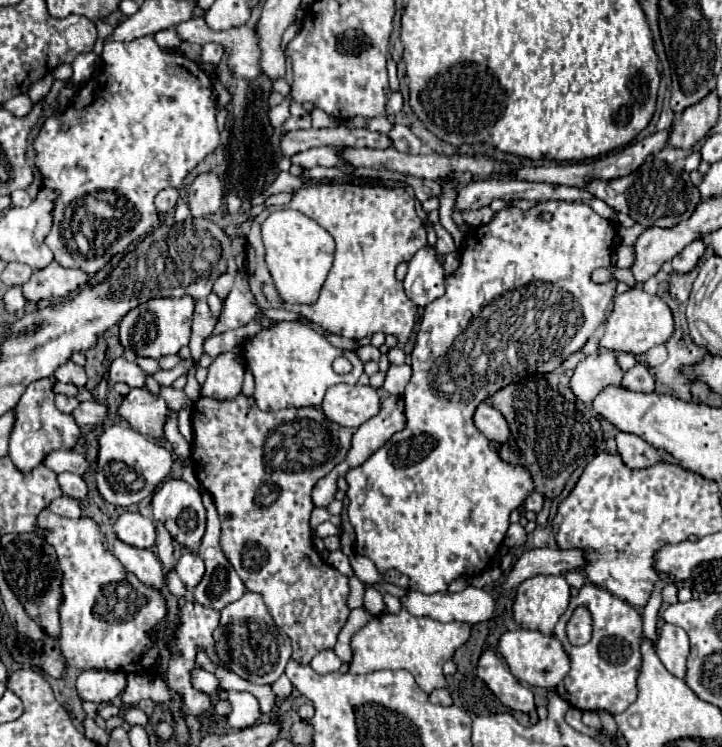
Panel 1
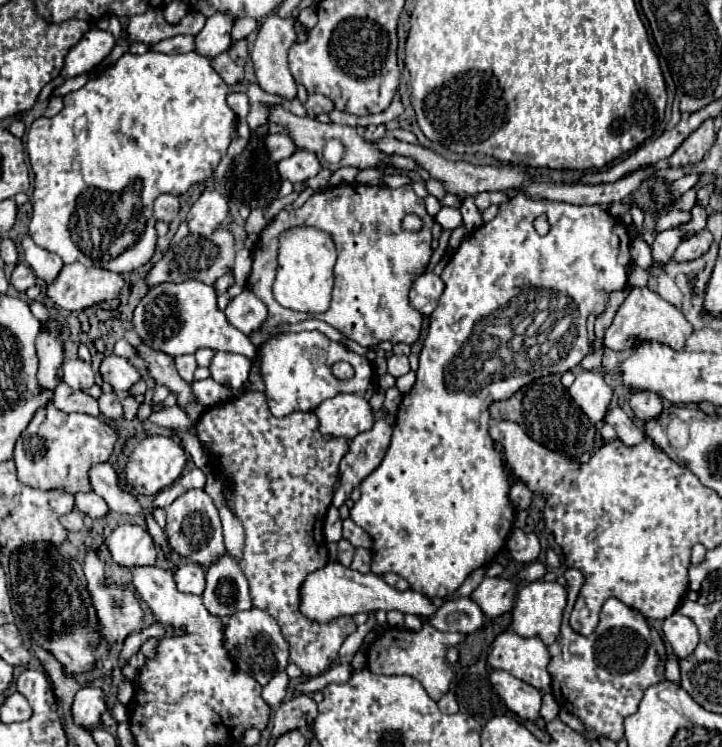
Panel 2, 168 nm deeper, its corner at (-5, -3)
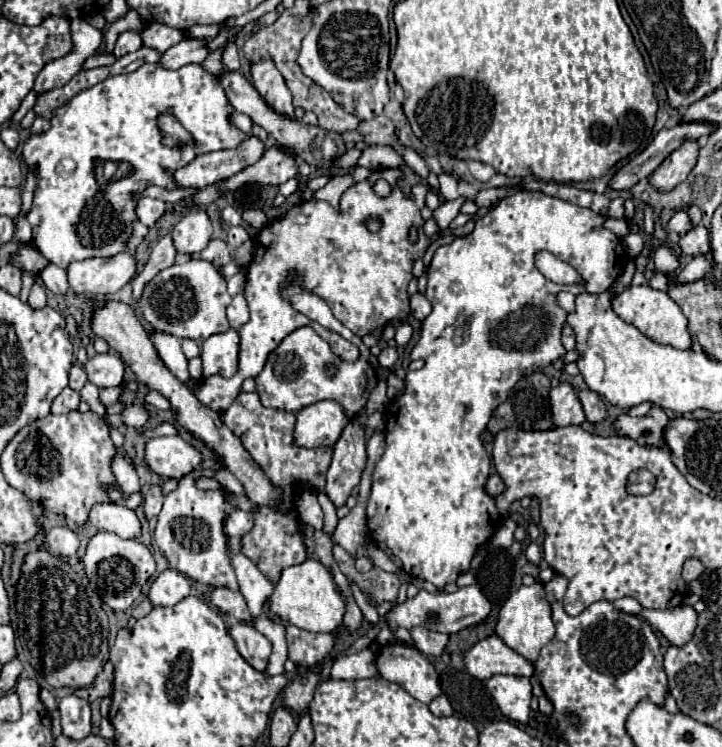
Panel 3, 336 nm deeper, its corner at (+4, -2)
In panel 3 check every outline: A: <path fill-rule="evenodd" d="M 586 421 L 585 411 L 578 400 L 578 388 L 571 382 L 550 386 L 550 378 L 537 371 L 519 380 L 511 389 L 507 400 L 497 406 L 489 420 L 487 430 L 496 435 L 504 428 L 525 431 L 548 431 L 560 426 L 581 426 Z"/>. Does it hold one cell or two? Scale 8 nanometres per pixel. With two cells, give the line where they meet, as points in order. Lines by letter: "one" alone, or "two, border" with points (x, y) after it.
A: two, border (552, 387), (548, 393), (549, 411), (553, 421), (558, 426)

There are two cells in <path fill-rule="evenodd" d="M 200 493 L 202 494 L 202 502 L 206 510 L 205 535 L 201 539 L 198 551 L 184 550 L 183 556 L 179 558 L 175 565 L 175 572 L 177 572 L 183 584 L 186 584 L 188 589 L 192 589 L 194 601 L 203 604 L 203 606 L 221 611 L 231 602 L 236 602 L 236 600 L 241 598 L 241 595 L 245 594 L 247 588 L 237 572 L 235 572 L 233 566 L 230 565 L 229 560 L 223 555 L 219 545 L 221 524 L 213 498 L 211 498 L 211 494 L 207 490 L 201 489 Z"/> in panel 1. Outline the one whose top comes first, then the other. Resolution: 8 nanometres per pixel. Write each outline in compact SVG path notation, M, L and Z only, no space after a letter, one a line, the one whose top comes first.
M201 489L200 493L202 494L202 502L206 510L206 527L205 535L203 535L203 539L201 539L198 548L198 554L201 556L201 559L203 559L206 570L201 582L199 582L197 587L192 589L192 595L194 601L199 602L199 604L221 611L225 606L231 604L231 602L236 602L236 600L241 598L241 595L245 594L247 588L245 584L243 584L243 581L241 581L241 578L239 578L237 572L235 572L233 566L230 565L229 560L223 555L219 545L221 524L214 506L213 498L211 498L211 494L209 494L207 490Z
M184 550L183 556L179 558L175 565L175 572L177 572L177 575L179 575L179 578L183 581L183 584L186 584L188 589L197 587L205 575L205 570L205 563L203 563L198 551Z

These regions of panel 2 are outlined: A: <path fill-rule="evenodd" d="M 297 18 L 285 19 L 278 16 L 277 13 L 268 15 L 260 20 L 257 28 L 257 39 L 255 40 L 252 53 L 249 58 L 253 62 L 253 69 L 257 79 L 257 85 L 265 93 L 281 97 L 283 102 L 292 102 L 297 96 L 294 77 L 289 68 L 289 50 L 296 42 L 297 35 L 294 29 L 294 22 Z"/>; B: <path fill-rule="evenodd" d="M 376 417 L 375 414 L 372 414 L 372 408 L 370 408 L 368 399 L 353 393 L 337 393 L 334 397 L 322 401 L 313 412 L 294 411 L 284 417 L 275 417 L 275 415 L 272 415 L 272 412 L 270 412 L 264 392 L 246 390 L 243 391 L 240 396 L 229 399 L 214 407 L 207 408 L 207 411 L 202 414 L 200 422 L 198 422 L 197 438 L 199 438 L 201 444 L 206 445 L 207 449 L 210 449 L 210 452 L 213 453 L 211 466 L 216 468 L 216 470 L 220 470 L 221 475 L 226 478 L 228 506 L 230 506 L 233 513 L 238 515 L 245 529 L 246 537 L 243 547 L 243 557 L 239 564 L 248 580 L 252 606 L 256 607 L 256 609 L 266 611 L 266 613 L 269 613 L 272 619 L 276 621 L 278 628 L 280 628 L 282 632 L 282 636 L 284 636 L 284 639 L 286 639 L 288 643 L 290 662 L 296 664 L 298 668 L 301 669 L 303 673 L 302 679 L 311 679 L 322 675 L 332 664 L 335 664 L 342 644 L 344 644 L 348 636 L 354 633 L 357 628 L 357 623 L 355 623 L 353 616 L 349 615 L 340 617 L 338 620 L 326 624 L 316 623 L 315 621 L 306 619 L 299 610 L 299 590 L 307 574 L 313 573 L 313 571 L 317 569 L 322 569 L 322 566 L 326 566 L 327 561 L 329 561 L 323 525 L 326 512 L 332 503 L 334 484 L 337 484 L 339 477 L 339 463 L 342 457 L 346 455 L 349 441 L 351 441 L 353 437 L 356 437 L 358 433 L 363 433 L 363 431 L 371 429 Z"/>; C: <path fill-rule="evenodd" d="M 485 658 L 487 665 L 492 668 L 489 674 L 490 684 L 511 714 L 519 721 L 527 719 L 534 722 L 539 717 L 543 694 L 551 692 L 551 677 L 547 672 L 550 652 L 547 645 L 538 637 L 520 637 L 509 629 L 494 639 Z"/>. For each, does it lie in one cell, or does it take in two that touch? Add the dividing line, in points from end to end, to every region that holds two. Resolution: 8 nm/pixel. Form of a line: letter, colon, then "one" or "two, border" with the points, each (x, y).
A: one
B: two, border (313, 412), (318, 422), (317, 429), (326, 439), (342, 436), (348, 441)
C: two, border (492, 670), (506, 670), (525, 682), (532, 684), (543, 693)

